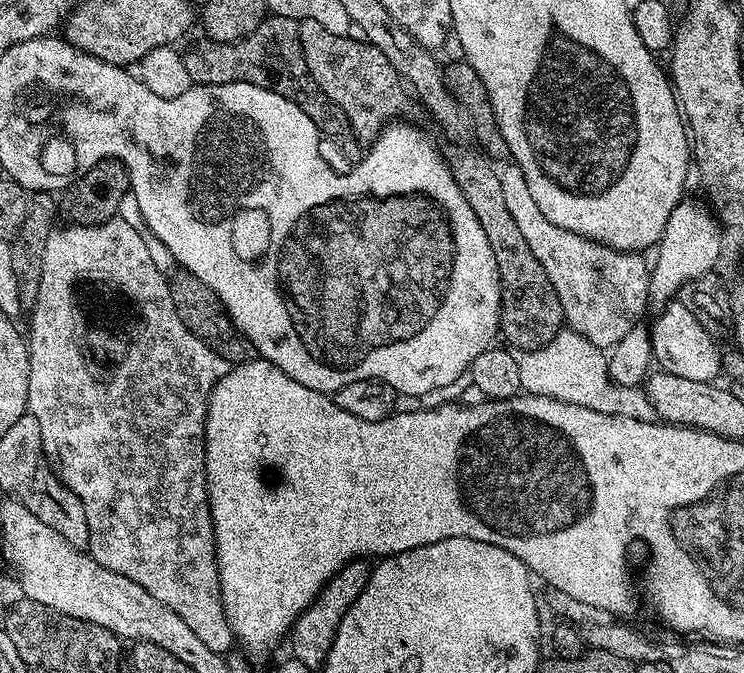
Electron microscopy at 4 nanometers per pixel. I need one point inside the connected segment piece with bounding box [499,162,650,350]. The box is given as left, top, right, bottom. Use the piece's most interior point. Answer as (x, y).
(603, 291)

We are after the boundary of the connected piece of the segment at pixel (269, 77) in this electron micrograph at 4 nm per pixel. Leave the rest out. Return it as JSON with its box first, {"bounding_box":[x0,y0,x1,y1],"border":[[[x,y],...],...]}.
{"bounding_box":[183,15,358,155],"border":[[[266,15],[253,33],[240,41],[218,42],[201,39],[201,44],[193,46],[189,52],[183,53],[184,65],[190,73],[193,84],[229,84],[230,82],[246,82],[254,86],[271,88],[273,92],[282,94],[290,102],[294,102],[314,122],[321,137],[333,140],[346,155],[357,155],[358,141],[346,114],[327,94],[314,82],[310,70],[306,66],[306,58],[300,45],[300,25],[285,16]]]}

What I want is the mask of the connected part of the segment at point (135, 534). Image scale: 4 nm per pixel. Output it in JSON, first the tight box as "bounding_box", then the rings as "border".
{"bounding_box":[27,218,234,654],"border":[[[113,218],[101,224],[65,223],[65,228],[57,227],[46,238],[46,250],[42,250],[42,266],[36,302],[31,309],[32,329],[27,329],[28,361],[30,378],[28,379],[28,412],[38,418],[38,427],[42,430],[42,446],[48,455],[48,463],[58,473],[64,485],[82,502],[86,522],[90,526],[87,553],[94,557],[106,570],[138,582],[146,594],[154,594],[162,606],[170,606],[204,645],[221,654],[227,653],[234,644],[230,622],[222,606],[218,562],[216,561],[216,543],[214,526],[208,505],[208,487],[206,486],[206,414],[208,399],[212,388],[229,370],[229,363],[217,352],[210,350],[178,318],[174,298],[170,294],[170,280],[165,273],[154,266],[150,250],[146,250],[146,236],[135,223]]]}

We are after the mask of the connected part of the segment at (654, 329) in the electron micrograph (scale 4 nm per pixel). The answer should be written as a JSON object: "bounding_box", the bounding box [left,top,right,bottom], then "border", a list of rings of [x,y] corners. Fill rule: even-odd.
{"bounding_box":[650,302,722,384],"border":[[[669,302],[657,312],[660,313],[656,321],[650,324],[653,361],[663,371],[678,378],[690,378],[690,382],[707,384],[715,381],[715,376],[722,372],[722,348],[716,345],[717,337],[707,332],[702,322],[698,322],[698,318],[694,318],[694,314],[679,302]]]}

